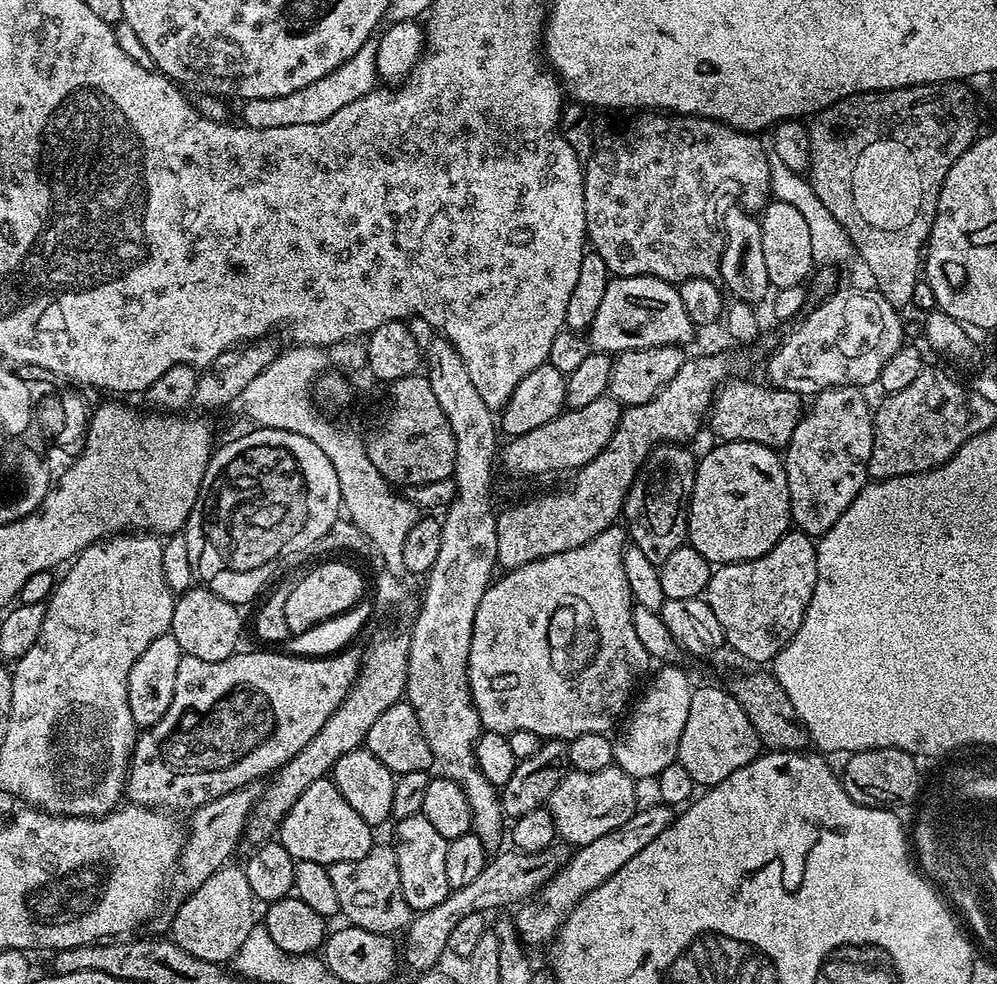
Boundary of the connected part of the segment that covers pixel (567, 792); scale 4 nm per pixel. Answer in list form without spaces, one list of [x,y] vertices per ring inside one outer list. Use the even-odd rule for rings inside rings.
[[[615,766],[593,772],[569,770],[562,782],[558,782],[558,790],[550,794],[546,805],[554,818],[557,837],[569,846],[579,846],[594,842],[594,838],[602,838],[602,834],[610,834],[610,830],[622,826],[622,822],[637,810],[635,784],[630,774]]]

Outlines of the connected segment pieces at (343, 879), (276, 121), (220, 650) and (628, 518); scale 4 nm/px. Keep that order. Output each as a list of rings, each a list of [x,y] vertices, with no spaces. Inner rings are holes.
[[[373,843],[372,848],[362,858],[354,862],[334,862],[328,865],[328,873],[334,890],[338,893],[340,916],[351,927],[396,934],[407,929],[413,918],[413,910],[402,894],[402,878],[398,875],[398,858],[391,843]]]
[[[377,39],[365,42],[357,54],[354,54],[340,67],[336,67],[330,74],[296,90],[293,94],[284,95],[276,99],[245,100],[241,105],[241,121],[245,127],[254,129],[273,129],[277,126],[316,125],[350,102],[364,97],[373,91],[378,82],[377,70]]]
[[[191,586],[176,596],[171,635],[177,639],[183,655],[202,658],[202,662],[222,662],[237,651],[240,640],[240,612],[235,604],[226,602],[203,586]]]
[[[658,444],[648,453],[643,468],[634,478],[624,499],[622,520],[631,543],[658,566],[666,562],[674,550],[685,547],[688,539],[688,501],[694,490],[697,463],[697,457],[692,457],[691,450],[684,444]]]

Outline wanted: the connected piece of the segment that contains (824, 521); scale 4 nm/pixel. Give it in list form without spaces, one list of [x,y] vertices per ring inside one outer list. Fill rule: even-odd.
[[[855,384],[828,388],[819,393],[811,401],[805,415],[801,416],[794,434],[790,438],[787,448],[783,449],[782,459],[786,470],[786,482],[790,490],[790,510],[792,511],[792,524],[807,536],[819,538],[842,518],[846,506],[858,498],[864,485],[869,483],[868,463],[870,462],[870,446],[874,446],[874,419],[873,409],[868,408],[864,396]]]

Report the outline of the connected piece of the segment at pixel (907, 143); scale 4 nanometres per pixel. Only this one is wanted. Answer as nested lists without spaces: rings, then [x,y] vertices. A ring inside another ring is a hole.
[[[947,80],[941,84],[915,84],[881,92],[855,92],[853,96],[847,96],[823,108],[821,112],[811,117],[808,124],[812,153],[806,177],[812,184],[819,201],[841,223],[842,229],[849,236],[855,255],[857,257],[860,255],[860,260],[868,267],[869,274],[877,280],[877,284],[874,284],[875,291],[881,292],[884,300],[890,302],[890,306],[898,310],[904,310],[904,307],[916,296],[916,279],[919,281],[922,276],[922,253],[925,251],[928,236],[932,232],[932,223],[938,210],[938,198],[942,194],[942,182],[946,182],[946,174],[950,174],[950,166],[958,162],[960,155],[977,140],[978,133],[981,131],[980,112],[976,109],[976,96],[972,93],[970,85],[971,83],[963,80]]]

